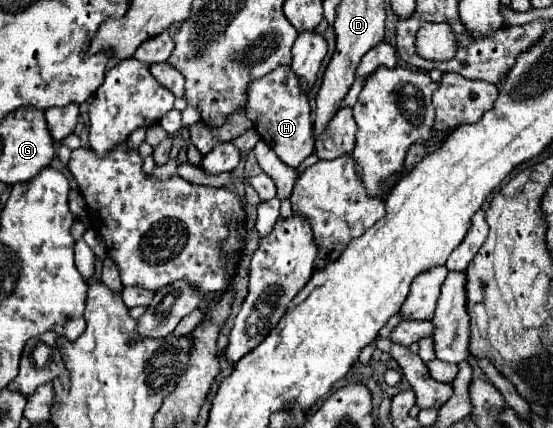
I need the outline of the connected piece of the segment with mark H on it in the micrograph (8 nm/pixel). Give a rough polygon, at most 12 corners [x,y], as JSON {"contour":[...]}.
{"contour":[[290,65],[250,81],[246,117],[286,165],[314,153]]}

